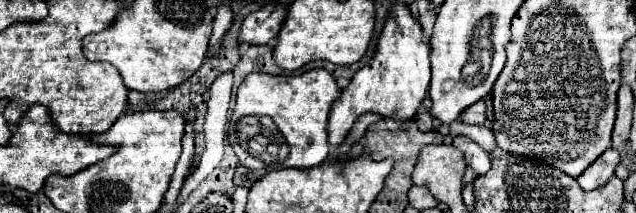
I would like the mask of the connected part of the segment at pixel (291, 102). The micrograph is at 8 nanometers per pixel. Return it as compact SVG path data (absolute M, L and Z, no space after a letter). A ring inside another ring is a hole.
M313 69L301 75L267 75L267 73L251 73L237 89L237 101L233 109L233 119L229 121L227 141L231 143L235 155L241 165L249 169L309 169L317 167L327 159L329 143L327 143L327 117L333 101L337 101L341 89L335 79L325 69ZM261 117L269 117L275 125L261 125Z

